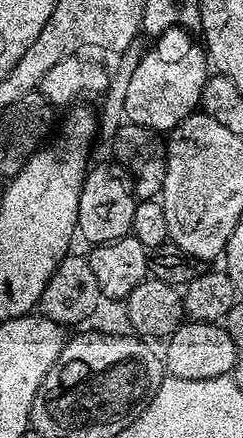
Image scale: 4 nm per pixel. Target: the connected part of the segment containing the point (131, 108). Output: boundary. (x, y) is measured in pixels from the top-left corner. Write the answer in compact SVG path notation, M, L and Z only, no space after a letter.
M170 28L154 37L155 45L144 51L125 93L123 115L130 123L167 134L199 108L201 90L209 75L209 61L204 45L191 36L194 35L186 28Z

